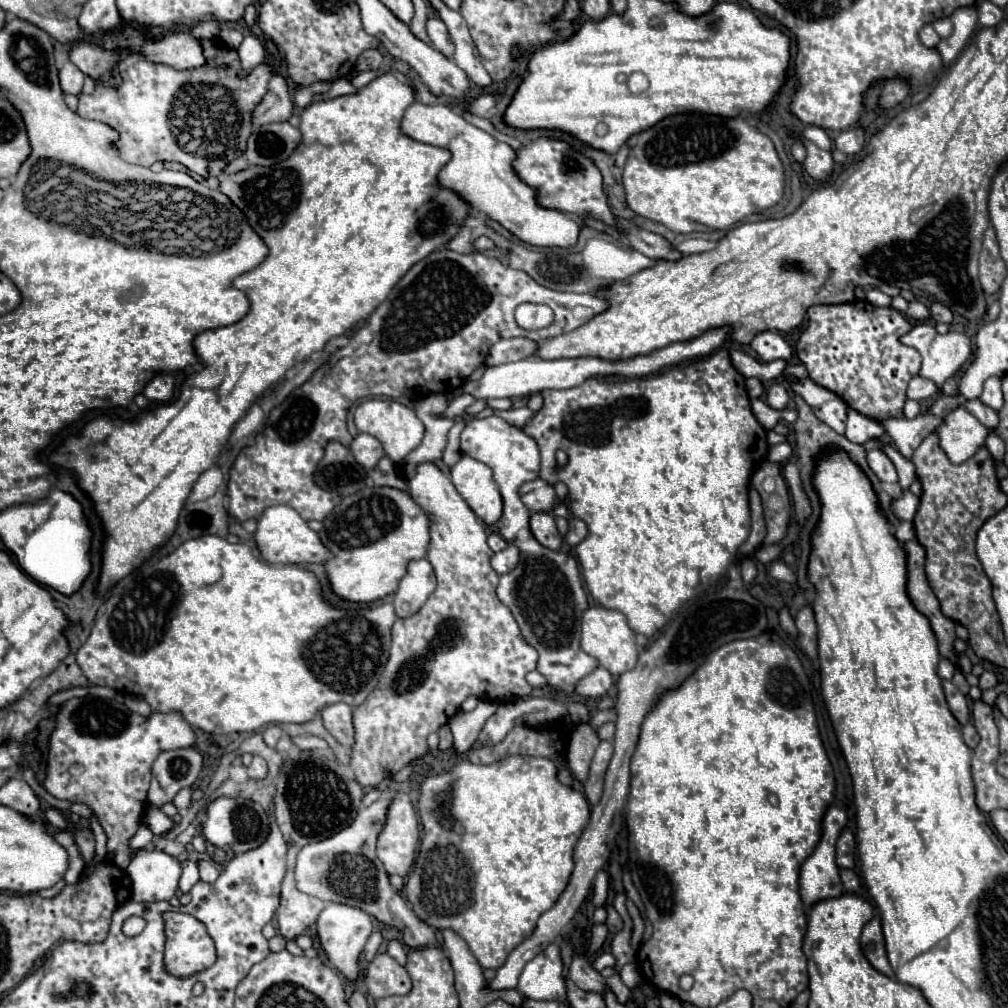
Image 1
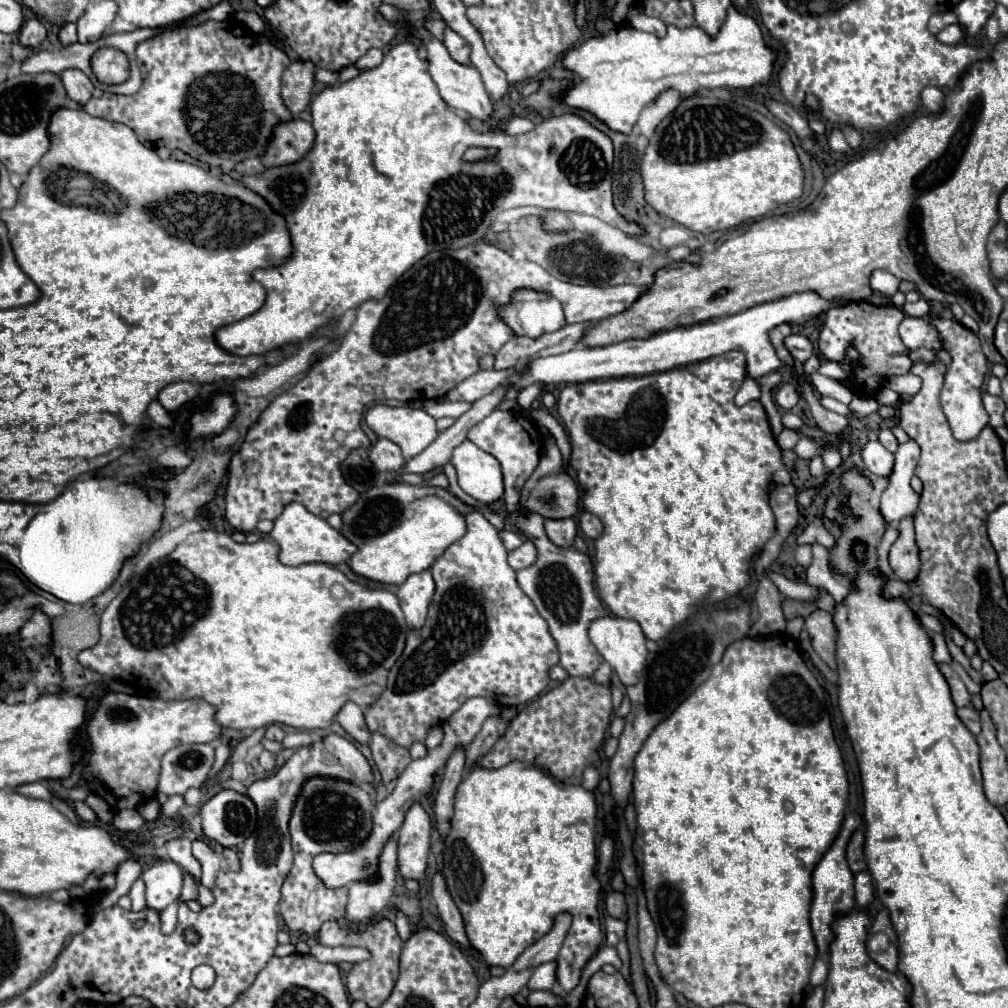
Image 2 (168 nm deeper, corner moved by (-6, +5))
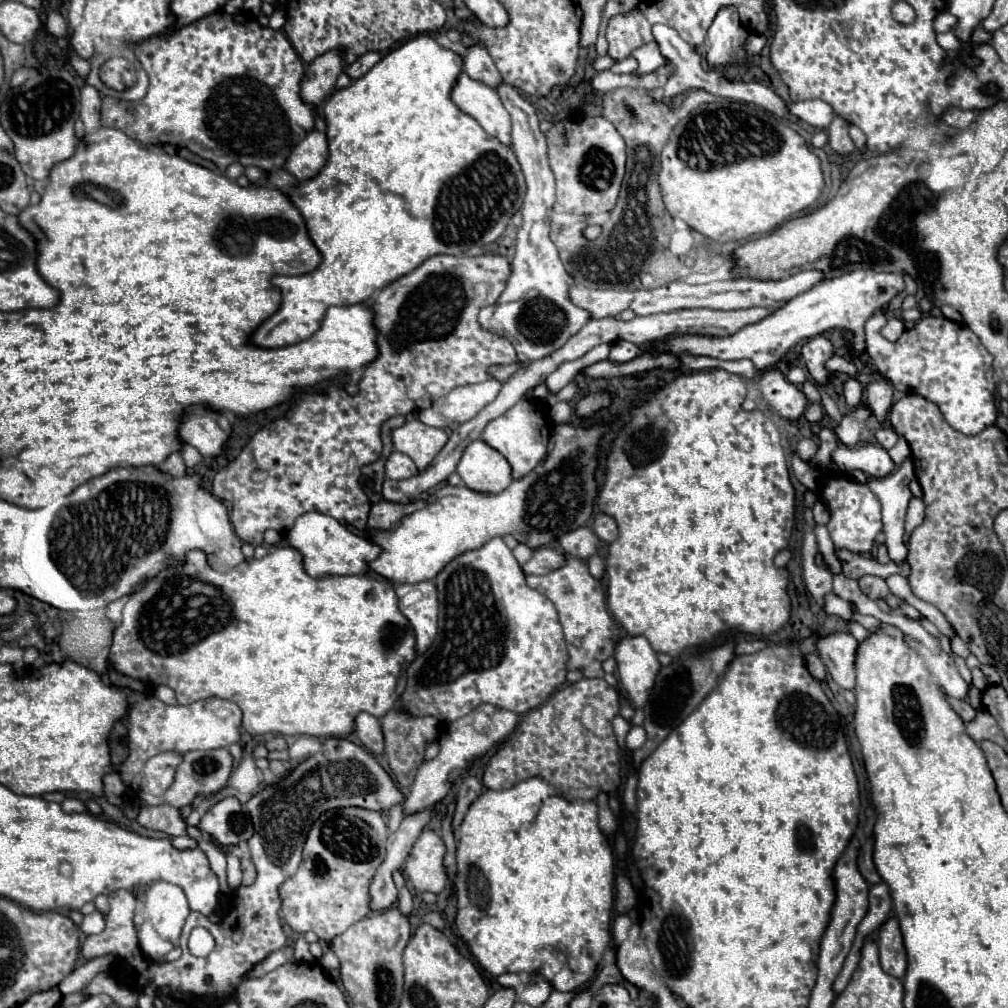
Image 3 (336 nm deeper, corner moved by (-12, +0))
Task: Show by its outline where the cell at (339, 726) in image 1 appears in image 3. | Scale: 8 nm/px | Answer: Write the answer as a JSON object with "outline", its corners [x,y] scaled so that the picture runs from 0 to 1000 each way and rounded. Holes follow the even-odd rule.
{"outline":[[[355,707],[353,715],[351,715],[351,727],[367,747],[377,749],[381,745],[379,721],[377,721],[377,717],[375,717],[375,713],[371,709]]]}

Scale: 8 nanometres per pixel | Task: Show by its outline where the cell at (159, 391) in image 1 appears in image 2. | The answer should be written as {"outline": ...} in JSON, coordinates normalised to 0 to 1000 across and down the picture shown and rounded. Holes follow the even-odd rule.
{"outline":[[[175,379],[175,381],[167,381],[159,391],[157,391],[157,399],[169,409],[175,411],[183,401],[190,399],[196,393],[196,385],[188,379]]]}

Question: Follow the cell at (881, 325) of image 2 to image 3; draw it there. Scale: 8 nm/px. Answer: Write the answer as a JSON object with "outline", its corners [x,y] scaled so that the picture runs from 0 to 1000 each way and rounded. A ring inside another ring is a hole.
{"outline":[[[883,314],[879,324],[875,324],[875,332],[881,336],[881,338],[891,338],[893,332],[899,328],[899,322],[895,316],[891,314]]]}

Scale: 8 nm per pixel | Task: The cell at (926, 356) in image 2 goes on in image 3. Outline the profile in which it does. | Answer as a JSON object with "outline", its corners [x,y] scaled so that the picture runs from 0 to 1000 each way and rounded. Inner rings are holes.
{"outline":[[[873,309],[859,320],[859,348],[873,372],[891,388],[913,390],[927,398],[937,416],[956,432],[970,432],[988,420],[990,406],[986,400],[988,378],[984,354],[956,320],[946,320],[935,313],[915,314],[907,324],[899,326],[889,340],[883,340],[873,332],[877,320],[879,316],[875,316]]]}

